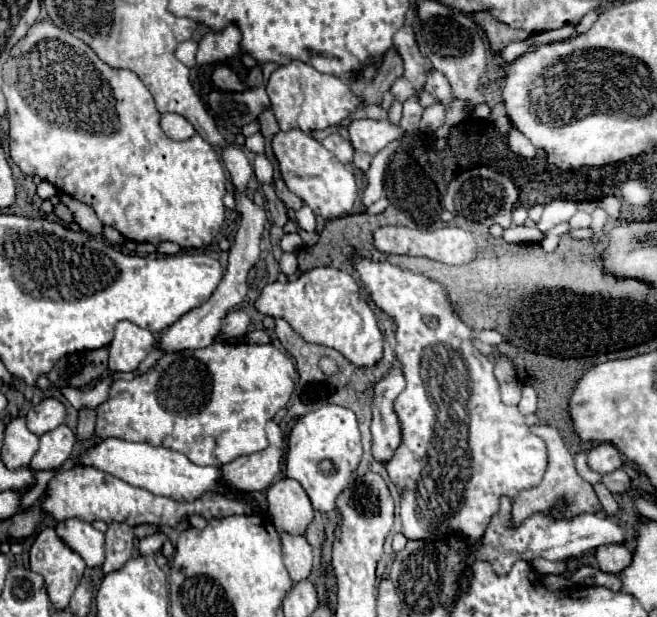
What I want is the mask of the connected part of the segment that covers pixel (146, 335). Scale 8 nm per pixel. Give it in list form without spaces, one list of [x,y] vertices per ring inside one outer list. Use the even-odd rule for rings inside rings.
[[[118,322],[114,340],[110,342],[110,372],[134,372],[146,358],[156,338],[150,330],[144,330],[132,322]]]

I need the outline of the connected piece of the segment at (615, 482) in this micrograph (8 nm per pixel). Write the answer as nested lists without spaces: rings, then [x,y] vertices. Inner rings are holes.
[[[620,468],[620,470],[614,470],[610,474],[604,474],[602,476],[602,482],[606,484],[606,488],[612,492],[612,494],[628,494],[632,490],[630,486],[630,476]]]

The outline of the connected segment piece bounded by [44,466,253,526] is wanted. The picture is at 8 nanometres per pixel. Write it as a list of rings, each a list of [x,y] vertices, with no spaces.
[[[76,466],[72,470],[64,470],[52,476],[44,492],[44,512],[48,512],[48,516],[54,516],[54,520],[58,522],[68,520],[68,518],[80,518],[84,522],[104,520],[106,524],[126,522],[128,526],[140,526],[140,524],[178,526],[182,520],[194,514],[200,514],[206,520],[253,514],[252,508],[245,501],[220,496],[216,492],[206,492],[194,502],[176,502],[174,498],[154,496],[148,490],[134,488],[122,482],[120,478],[114,478],[112,474],[106,474],[98,468],[88,468],[88,466]]]

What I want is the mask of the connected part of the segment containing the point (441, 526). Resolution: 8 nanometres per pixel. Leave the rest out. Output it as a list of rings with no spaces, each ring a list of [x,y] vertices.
[[[356,256],[354,264],[356,264],[358,272],[360,272],[362,282],[366,284],[368,292],[372,294],[372,300],[376,302],[376,306],[382,308],[388,316],[392,316],[396,326],[398,326],[396,328],[396,340],[398,340],[396,358],[402,364],[402,372],[404,372],[404,378],[406,378],[406,388],[396,398],[394,412],[396,412],[396,416],[400,420],[402,442],[400,442],[400,448],[396,448],[396,452],[392,454],[392,460],[386,462],[386,470],[388,470],[390,480],[402,490],[400,518],[402,518],[402,526],[404,526],[404,536],[408,540],[444,540],[448,536],[456,536],[456,538],[462,538],[466,542],[468,550],[476,550],[478,542],[482,540],[482,536],[484,536],[484,532],[486,532],[486,528],[488,528],[488,524],[492,520],[492,516],[500,510],[500,498],[508,496],[510,500],[514,500],[524,488],[534,488],[536,484],[540,484],[540,480],[544,476],[544,468],[548,464],[546,444],[544,444],[544,440],[540,440],[536,434],[530,432],[528,424],[524,422],[524,416],[518,412],[516,406],[506,406],[500,400],[500,388],[498,388],[498,380],[494,376],[492,362],[472,346],[472,338],[470,338],[472,330],[454,314],[454,308],[450,306],[450,302],[446,298],[446,290],[442,288],[442,284],[438,284],[438,282],[434,282],[434,280],[422,276],[422,274],[414,274],[414,272],[402,270],[398,266],[392,266],[388,262],[374,262],[374,260]]]

